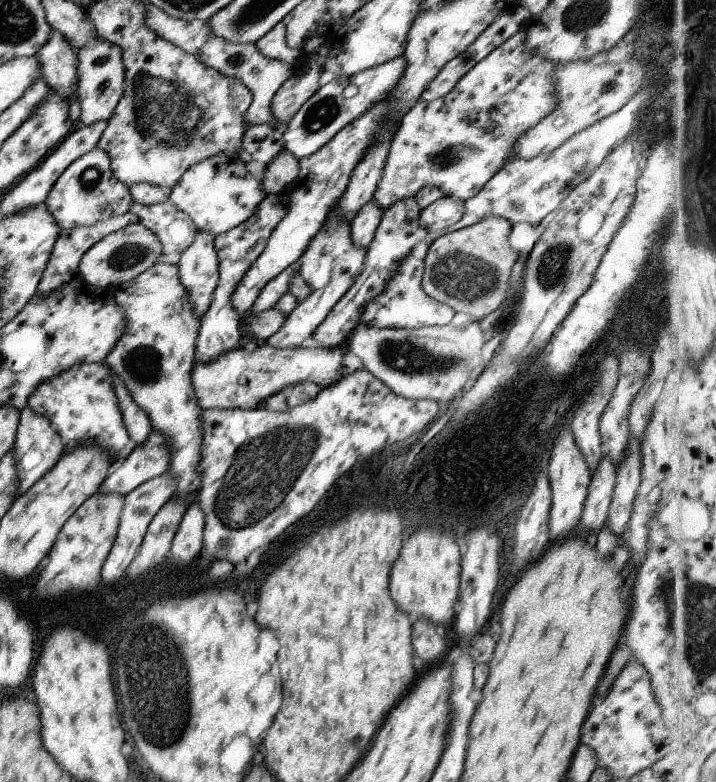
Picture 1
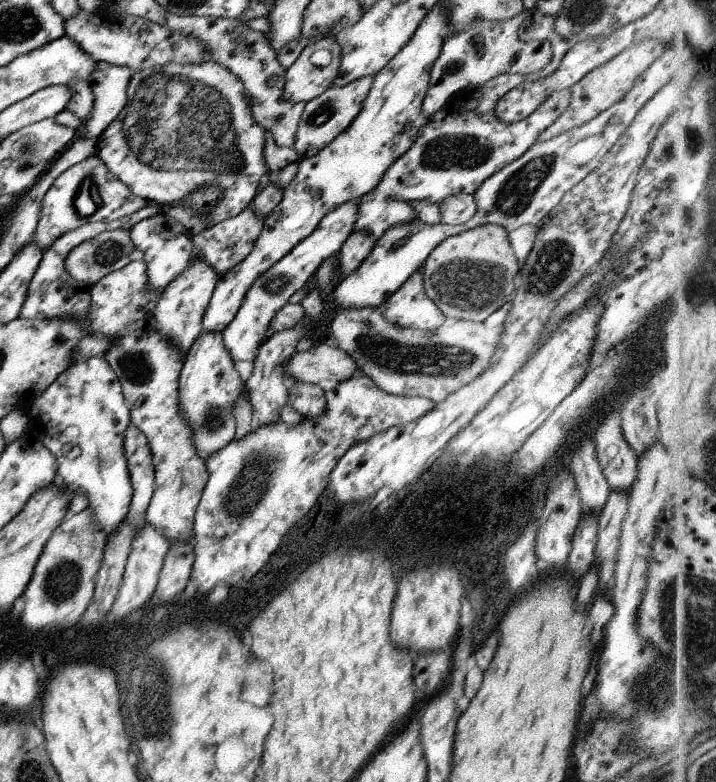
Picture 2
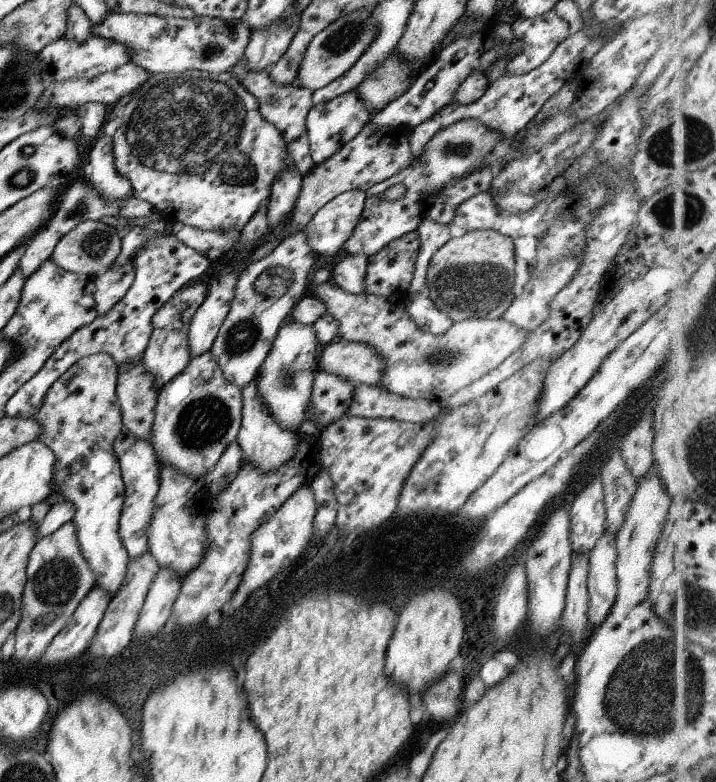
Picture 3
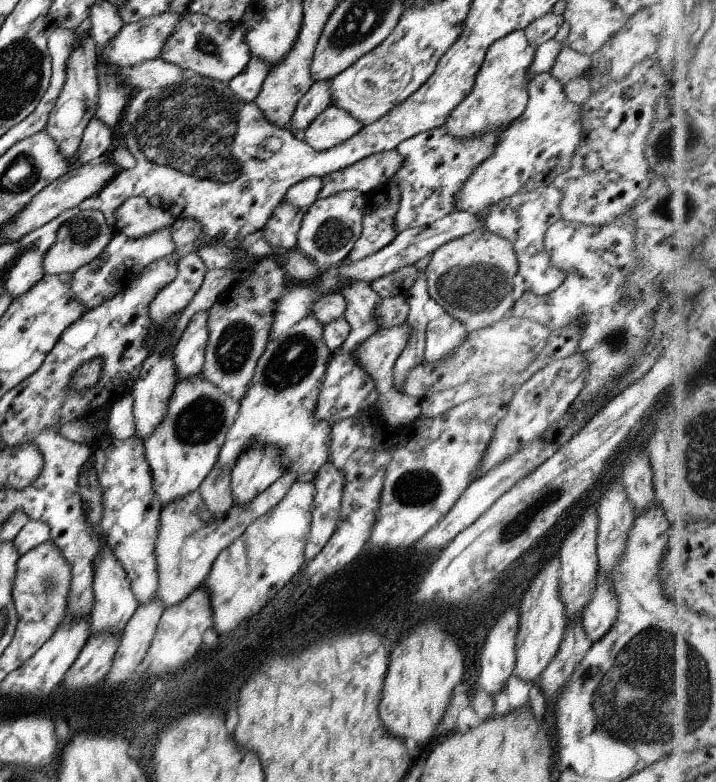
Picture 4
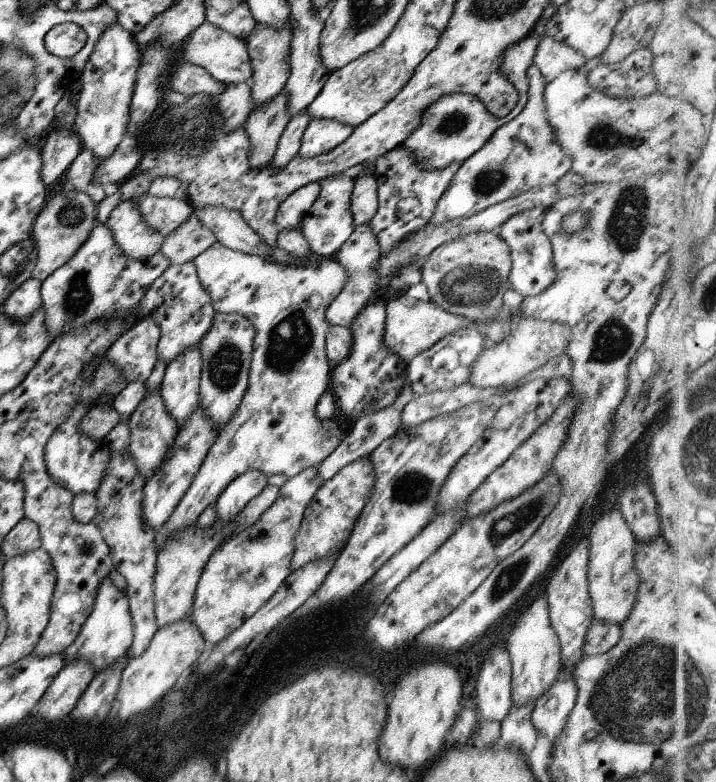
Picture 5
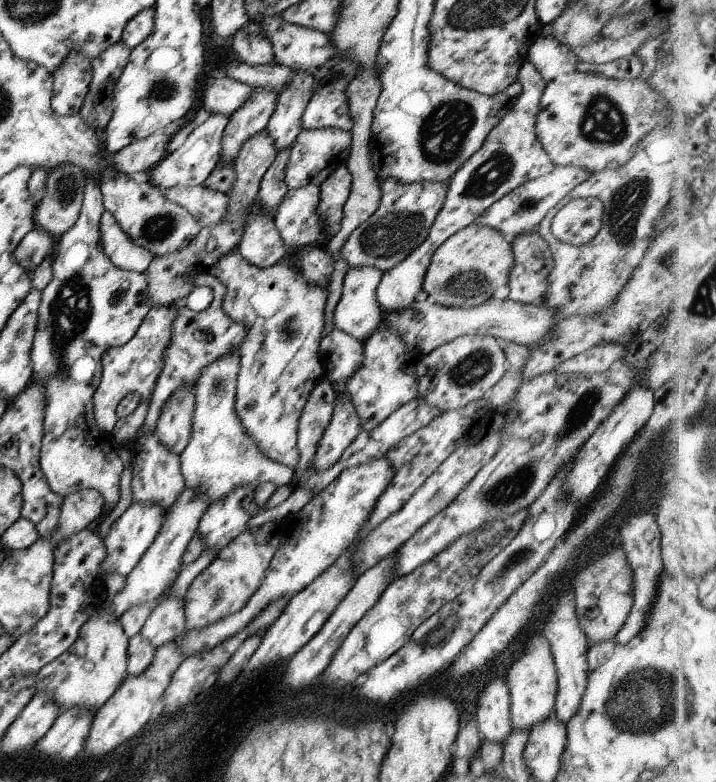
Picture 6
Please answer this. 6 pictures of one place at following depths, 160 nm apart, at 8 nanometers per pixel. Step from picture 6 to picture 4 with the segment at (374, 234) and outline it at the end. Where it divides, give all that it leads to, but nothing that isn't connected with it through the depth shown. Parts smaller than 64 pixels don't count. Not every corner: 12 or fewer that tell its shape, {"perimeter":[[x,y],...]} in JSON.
{"perimeter":[[444,126],[395,150],[396,232],[457,212],[460,185],[505,130]]}

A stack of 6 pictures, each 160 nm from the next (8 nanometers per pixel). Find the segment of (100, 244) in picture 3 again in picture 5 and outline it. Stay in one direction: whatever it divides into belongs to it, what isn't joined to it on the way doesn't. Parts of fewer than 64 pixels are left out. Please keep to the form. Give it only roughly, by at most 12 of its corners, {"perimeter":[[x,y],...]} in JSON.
{"perimeter":[[65,183],[32,226],[40,281],[90,235],[96,206]]}

